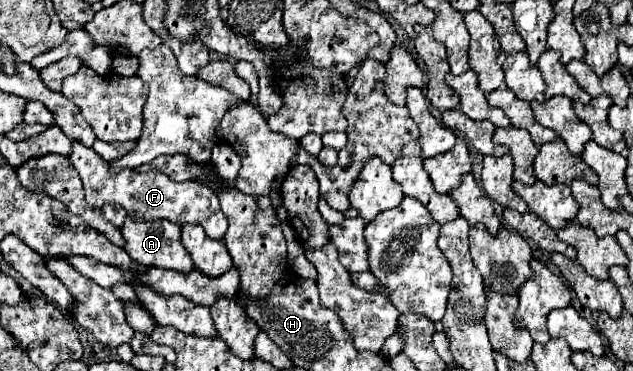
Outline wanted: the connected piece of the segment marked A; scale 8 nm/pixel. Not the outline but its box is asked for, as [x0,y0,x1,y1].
[122,219,194,273]

